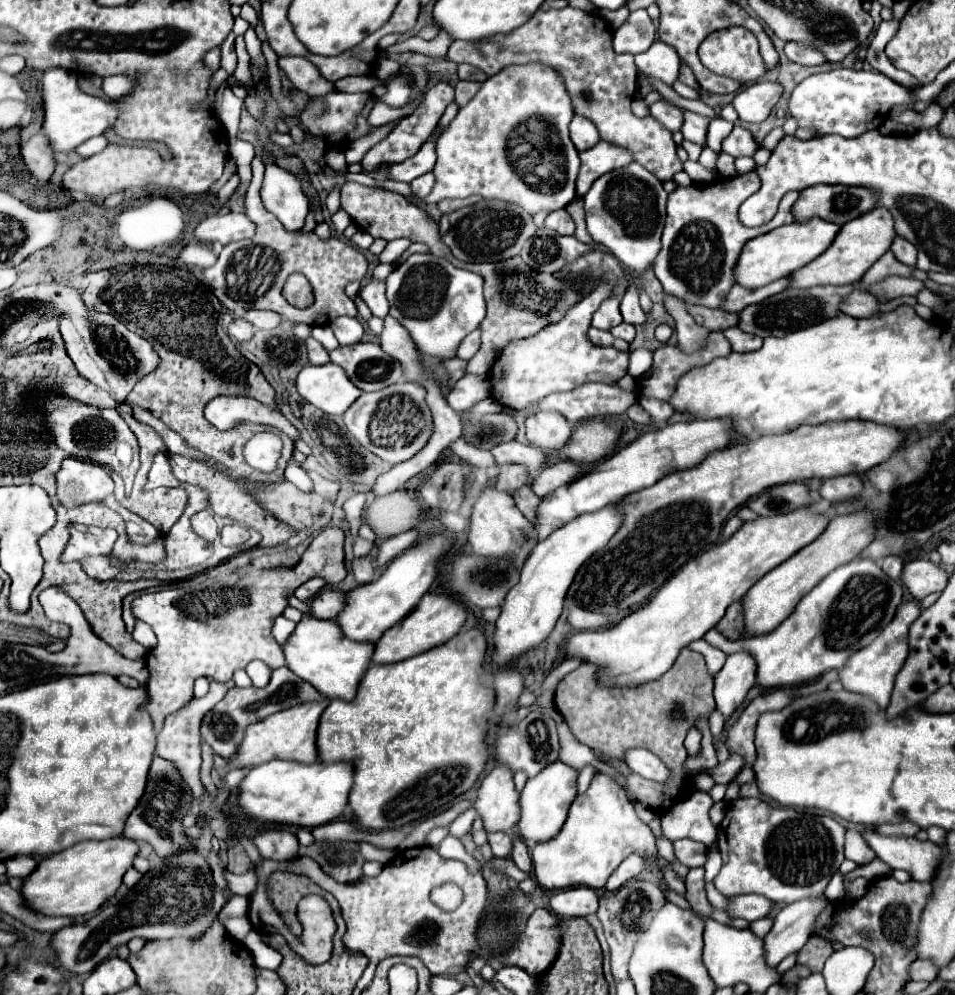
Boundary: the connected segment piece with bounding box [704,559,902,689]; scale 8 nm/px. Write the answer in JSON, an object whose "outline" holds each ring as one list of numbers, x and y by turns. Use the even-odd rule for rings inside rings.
{"outline":[[854,559,826,575,774,631,740,641,726,641,716,629,710,629,704,639,727,655,734,651,752,653,758,663,756,675,762,687,792,687,810,683,824,671,842,667,854,651,860,651,880,635,882,627,892,621,900,603,900,581,890,579,872,559]]}

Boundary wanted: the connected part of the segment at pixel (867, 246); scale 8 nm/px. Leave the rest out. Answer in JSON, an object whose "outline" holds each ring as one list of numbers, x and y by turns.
{"outline":[[876,207,862,217,856,217,842,225,834,243,812,263,802,267,798,273,792,273,790,287,814,287,814,285,848,285,860,281,862,275,890,249,896,239,894,219,886,207]]}

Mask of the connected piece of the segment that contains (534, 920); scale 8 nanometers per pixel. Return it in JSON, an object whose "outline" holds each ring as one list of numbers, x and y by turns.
{"outline":[[536,909,526,921,524,935,500,957,502,963,518,965,530,975,544,975,558,955,562,935,558,923,558,917,548,909]]}

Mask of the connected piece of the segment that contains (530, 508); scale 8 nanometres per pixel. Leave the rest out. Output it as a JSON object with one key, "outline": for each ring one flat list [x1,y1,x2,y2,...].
{"outline":[[528,485,520,487,520,489,514,493,514,501,516,501,516,507,522,511,522,515,524,515,526,519,530,519,530,521,536,517,536,509,538,509,538,505,542,503,542,499,540,499]]}

